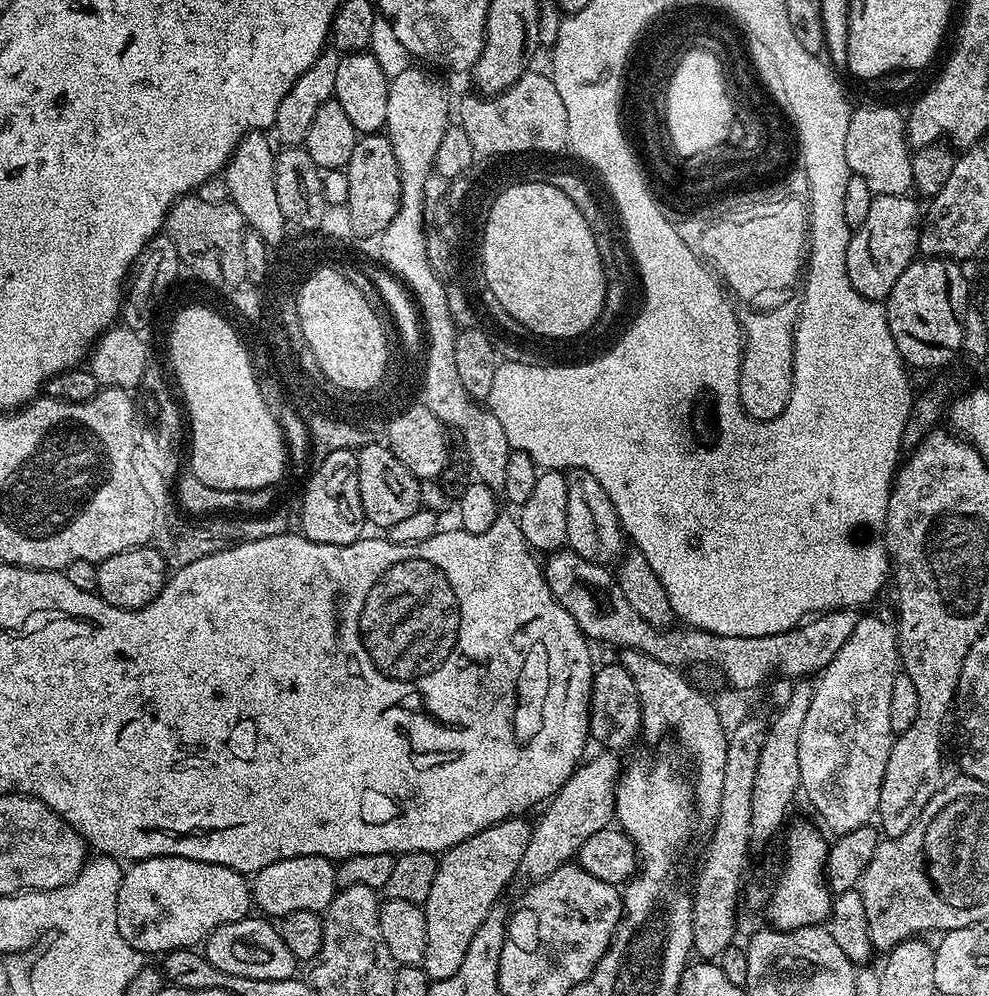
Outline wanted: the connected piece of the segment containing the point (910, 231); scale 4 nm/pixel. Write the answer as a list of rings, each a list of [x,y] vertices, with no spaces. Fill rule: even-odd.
[[[908,194],[873,195],[866,222],[862,222],[862,226],[849,235],[846,246],[846,274],[854,290],[858,290],[858,294],[867,300],[887,301],[890,290],[894,290],[894,282],[898,282],[898,278],[902,278],[902,274],[910,267],[912,261],[917,259],[922,227],[922,208],[919,208],[910,197],[911,195]]]

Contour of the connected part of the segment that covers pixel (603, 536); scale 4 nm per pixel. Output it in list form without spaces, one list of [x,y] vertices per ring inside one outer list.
[[[584,468],[567,469],[564,484],[568,488],[566,490],[567,547],[595,564],[608,566],[619,561],[626,548],[626,537],[620,526],[618,514],[614,510],[614,502],[610,502],[610,494],[606,494],[598,478],[594,478],[594,474],[590,474]]]

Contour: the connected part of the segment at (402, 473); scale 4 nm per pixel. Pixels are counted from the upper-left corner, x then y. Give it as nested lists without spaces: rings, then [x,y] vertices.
[[[368,444],[359,449],[358,490],[362,494],[364,519],[369,525],[377,524],[381,530],[387,530],[410,518],[410,514],[421,511],[420,481],[386,446]]]

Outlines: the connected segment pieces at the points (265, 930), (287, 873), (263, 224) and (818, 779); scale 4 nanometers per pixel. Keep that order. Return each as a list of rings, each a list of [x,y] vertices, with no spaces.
[[[249,914],[243,920],[215,928],[203,941],[205,958],[210,966],[218,966],[218,970],[226,970],[226,974],[238,974],[242,978],[293,979],[297,975],[298,962],[294,954],[290,954],[286,942],[282,942],[279,927],[271,919],[255,915]]]
[[[299,856],[274,862],[251,877],[252,903],[265,917],[283,918],[298,910],[323,913],[336,897],[336,864],[324,856]]]
[[[263,131],[248,132],[240,137],[238,146],[234,150],[228,163],[224,165],[222,178],[228,187],[230,203],[242,214],[245,225],[251,231],[257,232],[264,242],[275,241],[280,238],[280,211],[277,208],[278,193],[274,191],[274,162],[276,152],[272,148],[273,141],[267,140]]]
[[[861,615],[854,626],[854,634],[838,650],[838,654],[829,662],[824,671],[819,673],[815,681],[812,697],[810,698],[810,711],[806,713],[806,722],[802,722],[802,734],[798,738],[798,770],[800,771],[800,788],[808,795],[812,808],[824,819],[823,827],[836,836],[846,834],[850,830],[858,830],[858,826],[869,823],[876,816],[878,798],[882,794],[882,778],[886,774],[886,758],[890,758],[894,733],[890,726],[890,689],[894,686],[894,678],[898,674],[898,628],[895,623],[883,620],[880,616]]]

